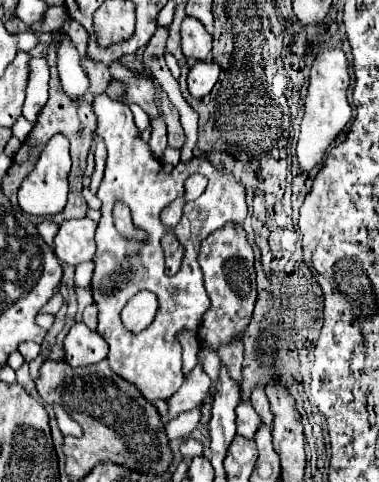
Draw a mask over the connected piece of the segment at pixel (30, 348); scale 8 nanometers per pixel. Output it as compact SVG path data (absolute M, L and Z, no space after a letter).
M24 342L24 346L20 346L20 354L24 356L26 362L32 362L40 354L40 344L36 344L36 342Z

